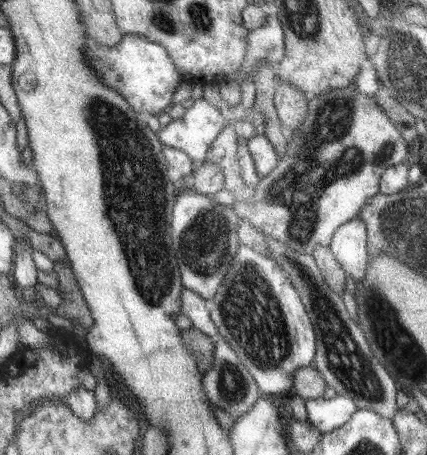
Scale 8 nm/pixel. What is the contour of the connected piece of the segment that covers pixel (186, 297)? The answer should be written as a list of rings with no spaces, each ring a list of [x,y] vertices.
[[[184,287],[182,289],[181,299],[181,315],[188,317],[192,321],[194,329],[204,332],[211,339],[219,334],[215,323],[211,319],[210,312],[205,307],[206,300],[201,297],[201,294]]]

